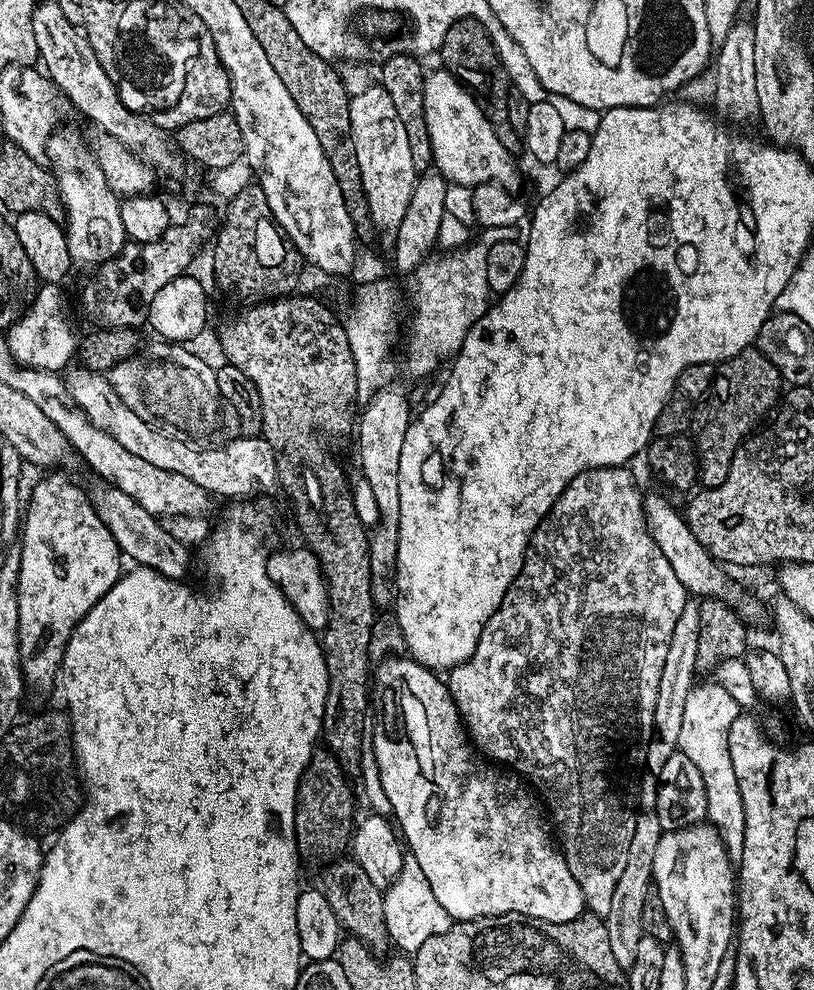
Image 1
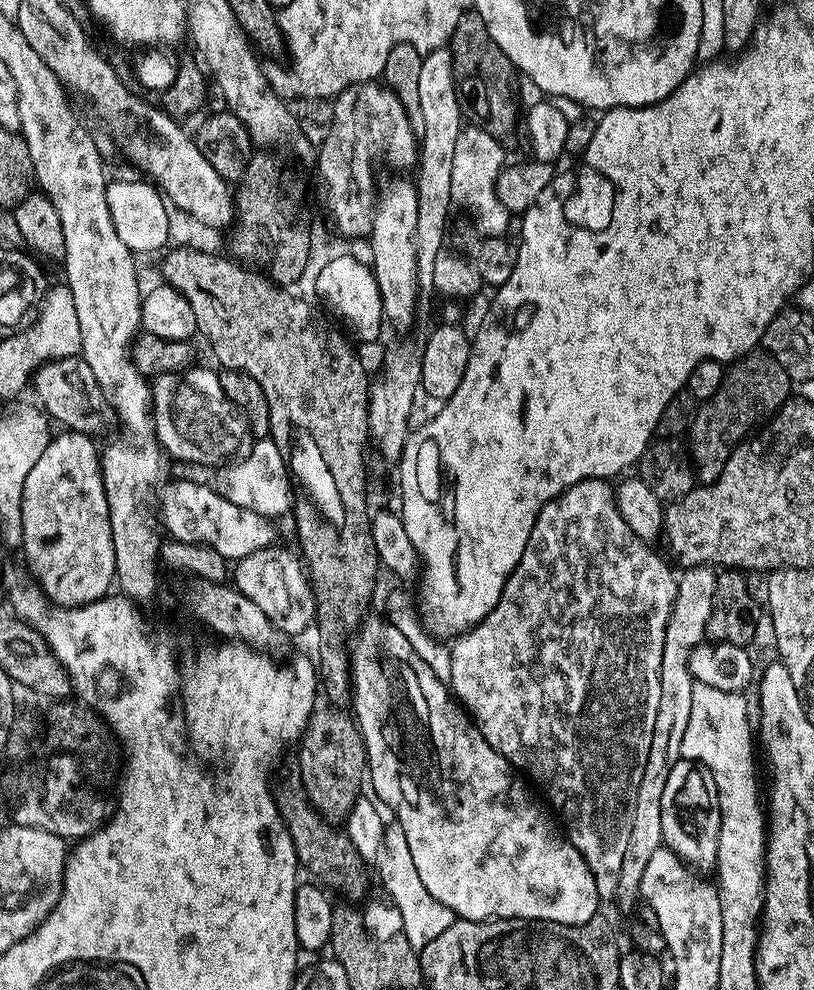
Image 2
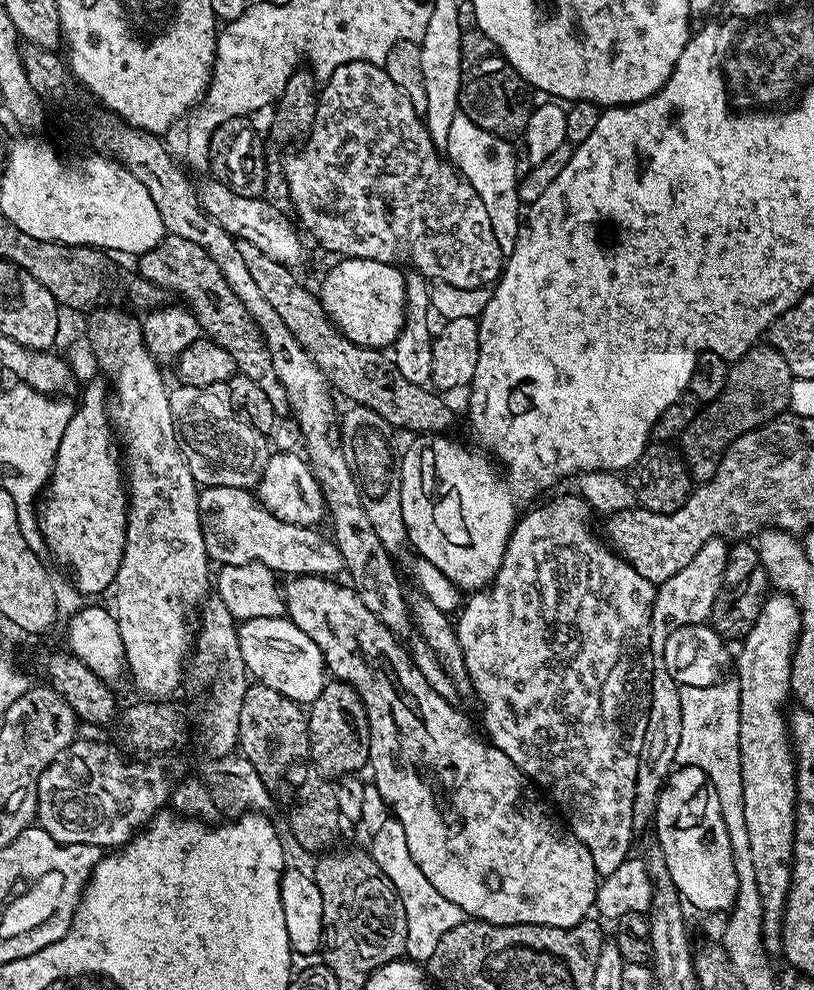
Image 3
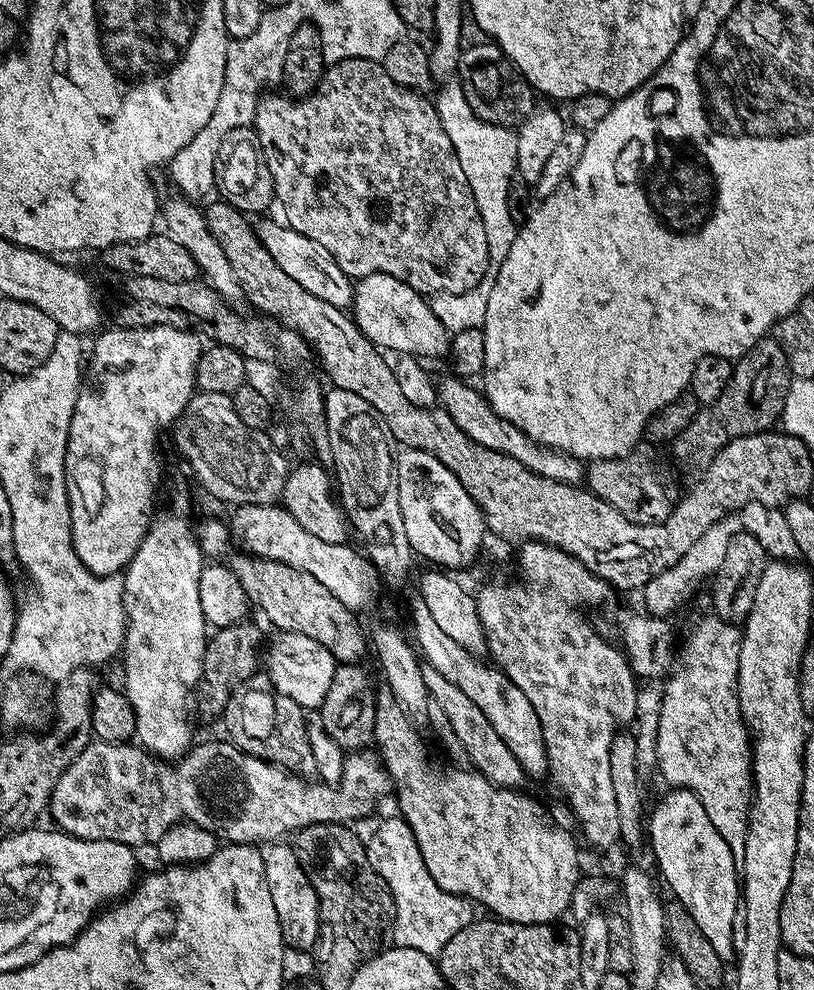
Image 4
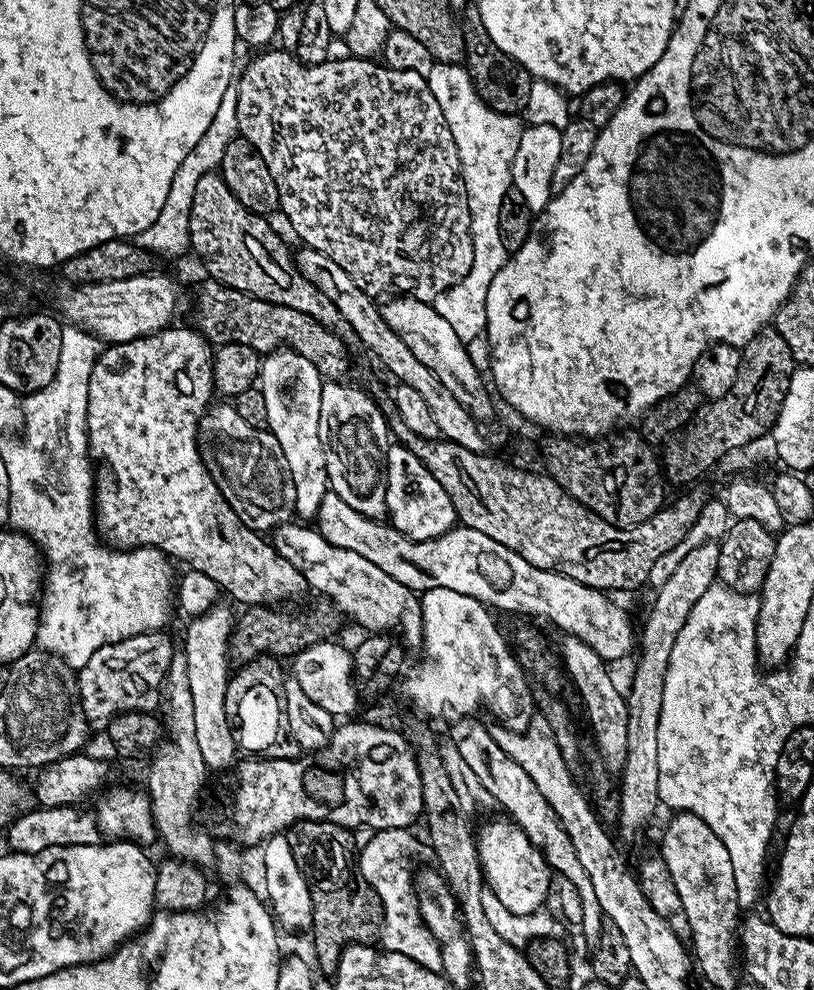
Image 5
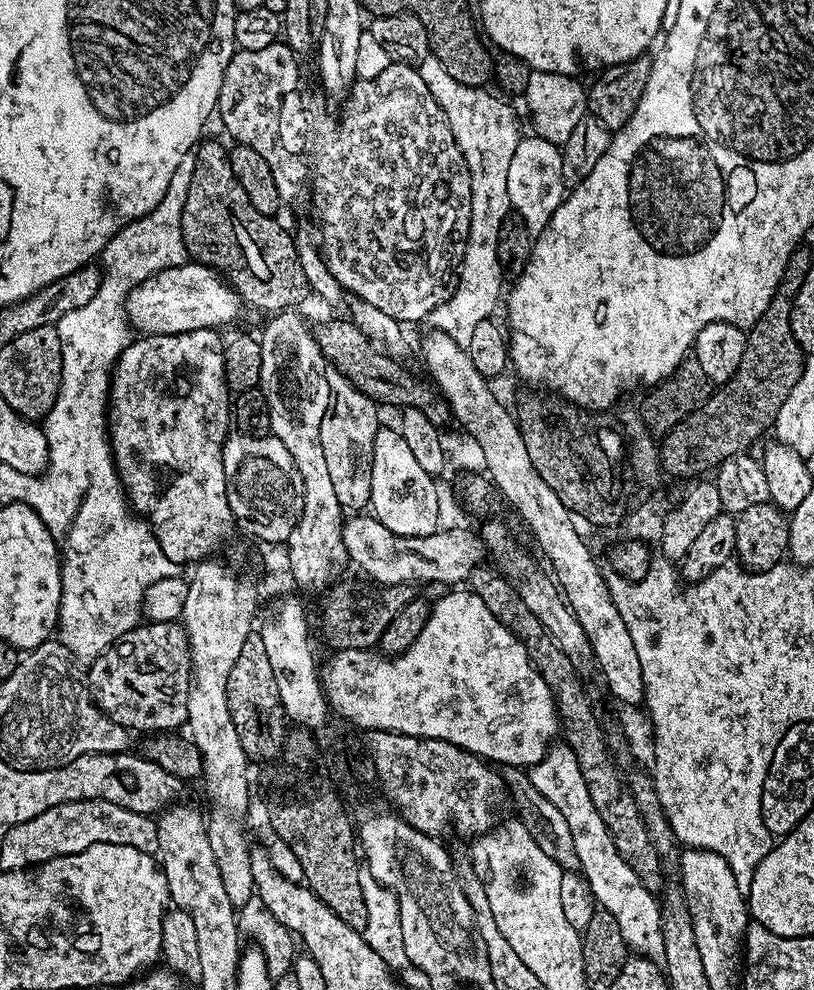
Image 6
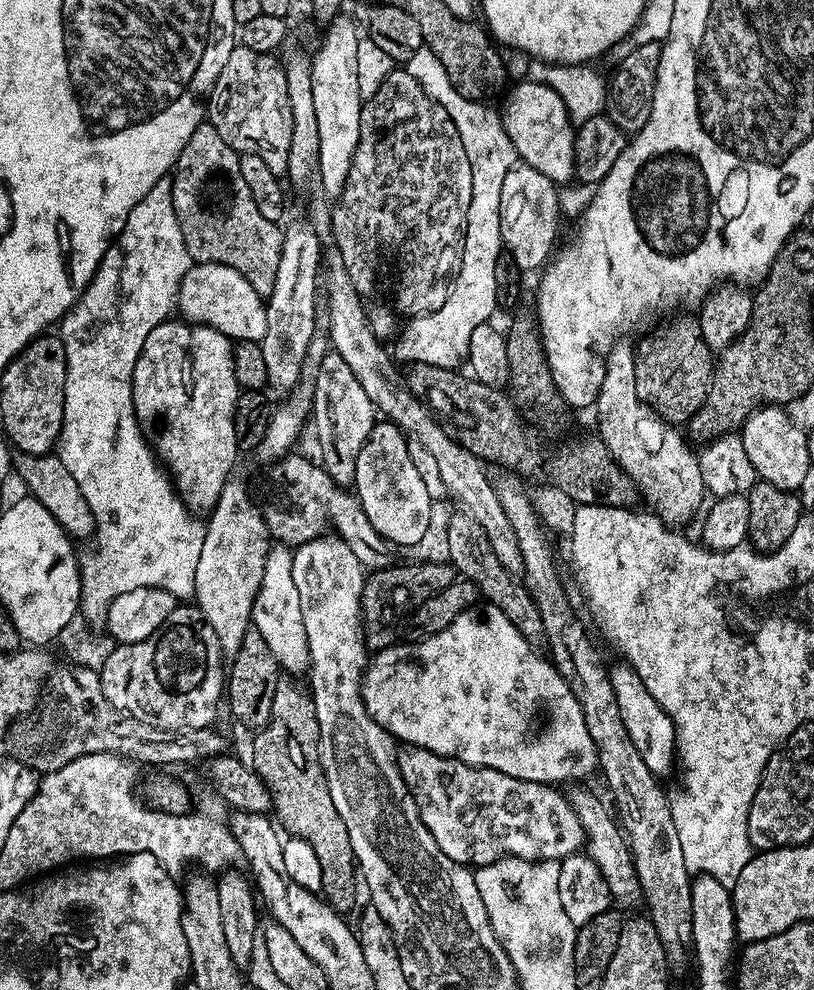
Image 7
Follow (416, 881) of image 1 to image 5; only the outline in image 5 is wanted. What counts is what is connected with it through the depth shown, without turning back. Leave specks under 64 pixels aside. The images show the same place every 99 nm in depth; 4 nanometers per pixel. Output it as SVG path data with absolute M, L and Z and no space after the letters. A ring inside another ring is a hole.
M382 828L371 833L372 836L358 852L358 872L364 881L378 894L384 907L384 926L378 937L383 951L406 954L426 970L440 972L440 942L429 934L420 916L416 901L416 885L413 869L408 869L408 855L416 848L413 833L406 828Z

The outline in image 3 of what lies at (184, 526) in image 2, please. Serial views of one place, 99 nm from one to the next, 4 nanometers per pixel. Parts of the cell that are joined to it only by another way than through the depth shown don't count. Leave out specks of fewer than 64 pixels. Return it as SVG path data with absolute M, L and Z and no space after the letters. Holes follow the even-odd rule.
M214 486L200 488L200 529L206 542L209 561L217 565L264 563L272 572L285 577L339 577L345 571L342 554L331 539L320 540L315 527L303 528L282 522L266 510L249 489ZM217 560L217 562L216 562Z

